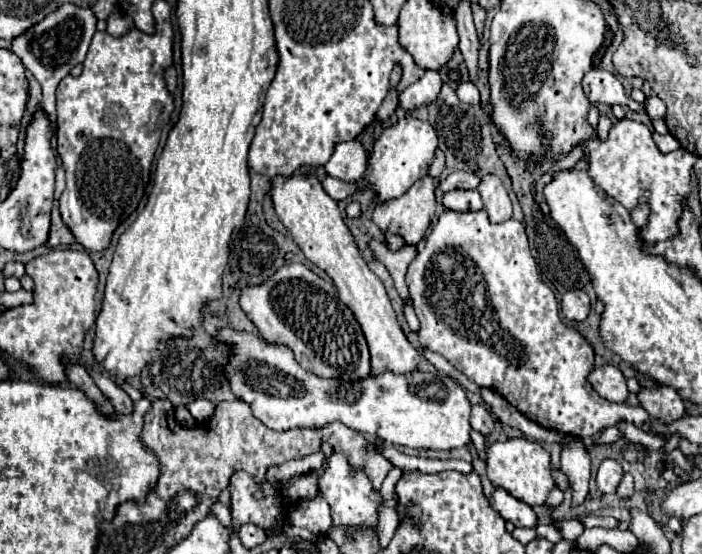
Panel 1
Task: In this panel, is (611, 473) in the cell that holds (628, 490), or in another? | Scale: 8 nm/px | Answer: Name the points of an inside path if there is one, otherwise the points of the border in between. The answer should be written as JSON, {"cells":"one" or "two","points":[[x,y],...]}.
{"cells":"two","points":[[616,493],[625,472]]}

